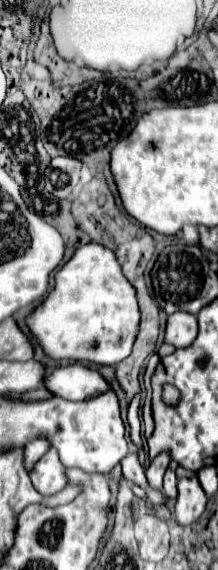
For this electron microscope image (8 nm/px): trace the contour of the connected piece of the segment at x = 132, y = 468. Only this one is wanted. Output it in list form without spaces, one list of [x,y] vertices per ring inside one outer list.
[[[129,454],[129,456],[121,462],[121,468],[123,468],[123,476],[125,476],[129,482],[133,482],[133,484],[137,484],[137,486],[141,486],[141,488],[145,488],[145,490],[149,490],[149,484],[147,484],[147,478],[145,478],[145,470],[143,470],[143,466],[139,464],[137,454]]]

